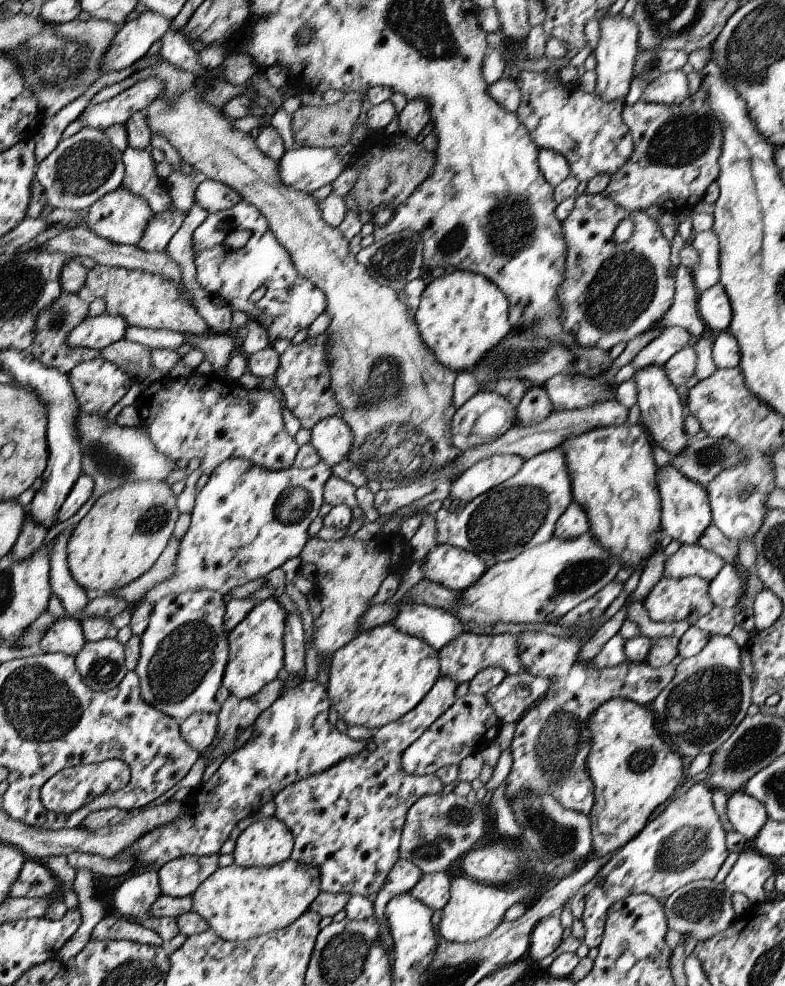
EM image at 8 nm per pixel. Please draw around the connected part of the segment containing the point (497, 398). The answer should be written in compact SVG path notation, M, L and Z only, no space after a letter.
M480 389L468 402L464 402L460 408L455 410L450 424L454 448L458 452L465 452L470 448L480 446L480 444L500 438L516 424L516 414L517 410L502 394L498 394L494 390Z

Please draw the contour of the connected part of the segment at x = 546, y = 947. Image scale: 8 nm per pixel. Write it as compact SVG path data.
M557 914L542 918L532 930L527 957L538 964L563 942L564 928Z

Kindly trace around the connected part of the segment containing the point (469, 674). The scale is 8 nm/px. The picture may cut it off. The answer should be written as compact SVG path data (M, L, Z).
M464 632L460 636L456 636L450 644L446 644L440 654L440 677L450 676L450 680L454 680L460 685L464 682L470 683L470 680L488 666L500 666L502 670L506 670L507 674L522 674L522 662L518 654L518 634L473 634Z

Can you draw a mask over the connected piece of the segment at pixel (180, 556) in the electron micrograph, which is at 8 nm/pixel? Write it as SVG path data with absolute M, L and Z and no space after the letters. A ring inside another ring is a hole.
M244 458L228 459L209 475L208 482L198 492L192 510L190 526L178 542L174 574L150 588L143 602L158 604L167 596L180 596L182 592L210 590L222 596L232 588L264 578L268 572L299 557L309 543L308 528L322 507L326 482L333 476L331 467L321 461L310 469L266 470L254 466Z

